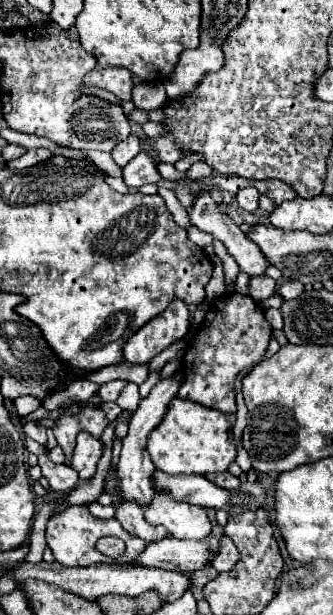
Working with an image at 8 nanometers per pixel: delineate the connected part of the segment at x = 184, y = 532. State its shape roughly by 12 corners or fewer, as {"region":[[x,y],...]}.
{"region":[[154,495],[144,509],[150,525],[164,525],[176,539],[212,533],[206,509]]}

